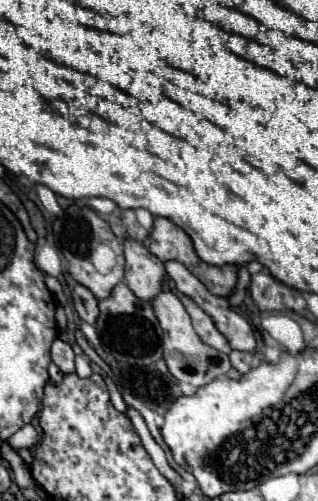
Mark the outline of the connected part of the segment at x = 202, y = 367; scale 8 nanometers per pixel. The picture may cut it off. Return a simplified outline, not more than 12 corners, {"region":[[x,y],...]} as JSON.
{"region":[[171,291],[153,299],[163,357],[183,383],[203,387],[231,369],[229,355],[195,335]]}

